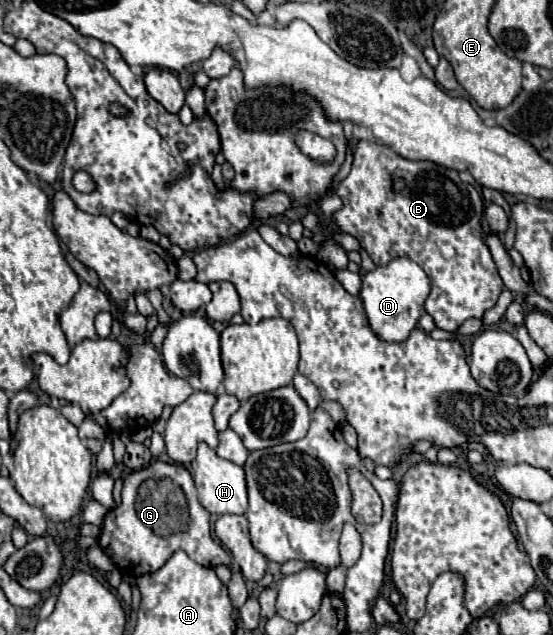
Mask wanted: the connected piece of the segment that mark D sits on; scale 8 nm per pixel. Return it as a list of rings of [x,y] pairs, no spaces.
[[[399,257],[399,259],[391,259],[387,265],[379,265],[373,271],[367,271],[361,279],[359,297],[363,301],[371,329],[383,341],[401,343],[417,327],[429,291],[431,291],[431,283],[425,271],[415,261]]]

